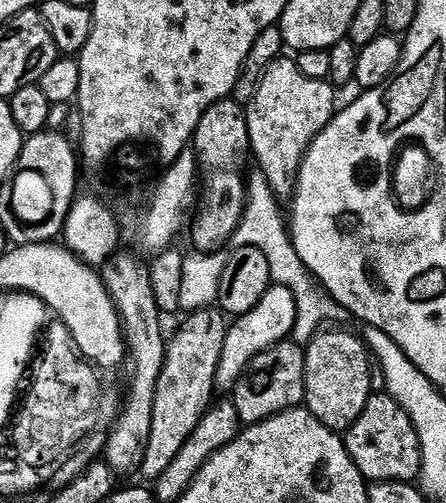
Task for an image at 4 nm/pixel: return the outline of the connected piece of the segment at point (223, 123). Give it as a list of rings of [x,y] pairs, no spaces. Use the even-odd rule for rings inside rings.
[[[235,100],[214,104],[202,116],[194,139],[194,162],[198,167],[198,182],[204,185],[204,195],[199,195],[196,223],[192,226],[193,251],[215,255],[224,245],[228,246],[235,230],[243,220],[247,200],[246,167],[250,162],[250,132],[245,107]]]

